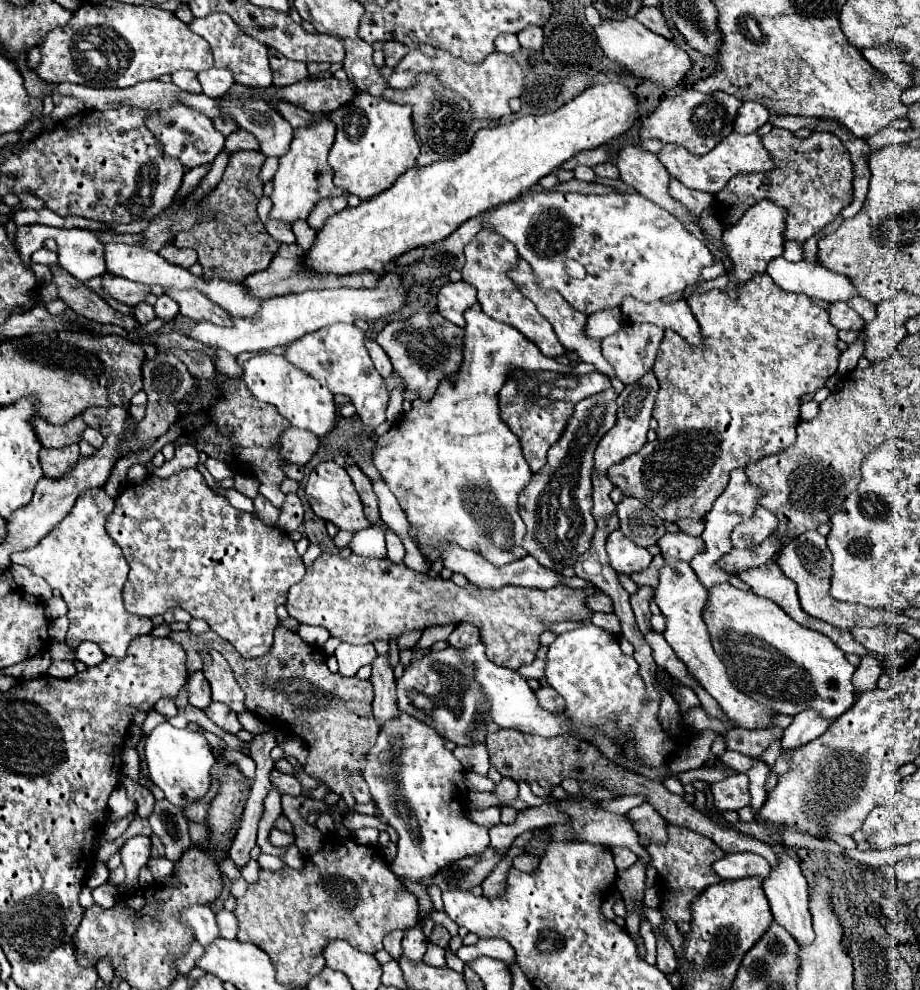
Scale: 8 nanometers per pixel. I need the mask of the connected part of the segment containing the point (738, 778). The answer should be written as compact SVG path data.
M735 774L723 782L711 784L713 792L713 808L717 812L729 812L739 810L743 806L749 806L749 792L747 792L747 774Z

